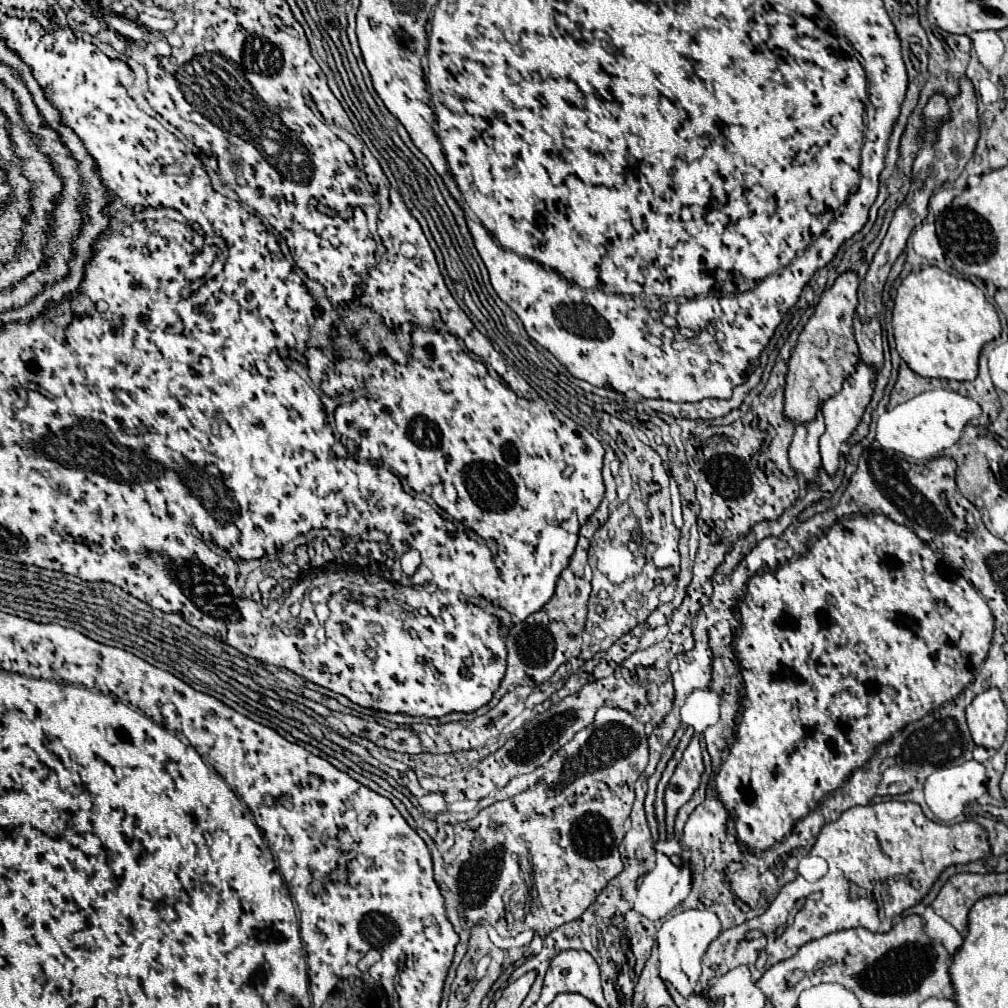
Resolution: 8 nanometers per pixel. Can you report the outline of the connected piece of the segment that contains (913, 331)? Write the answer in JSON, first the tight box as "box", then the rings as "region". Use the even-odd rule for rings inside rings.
{"box":[893,266,1001,380],"region":[[[927,266],[919,272],[911,272],[905,276],[897,288],[895,308],[893,308],[893,336],[897,344],[899,356],[907,362],[907,366],[919,376],[941,378],[941,380],[975,380],[979,374],[979,352],[981,348],[999,338],[1001,324],[993,304],[985,298],[985,294],[969,280],[955,278],[949,272],[943,272],[937,266]]]}

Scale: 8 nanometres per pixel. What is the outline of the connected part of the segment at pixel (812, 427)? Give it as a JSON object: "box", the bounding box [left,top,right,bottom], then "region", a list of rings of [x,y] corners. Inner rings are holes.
{"box":[789,408,825,484],"region":[[[821,408],[815,416],[815,420],[807,424],[797,424],[795,426],[795,436],[789,448],[789,460],[799,478],[805,482],[813,484],[817,480],[819,468],[821,468],[821,456],[819,456],[819,438],[825,432],[823,424],[823,414]]]}

